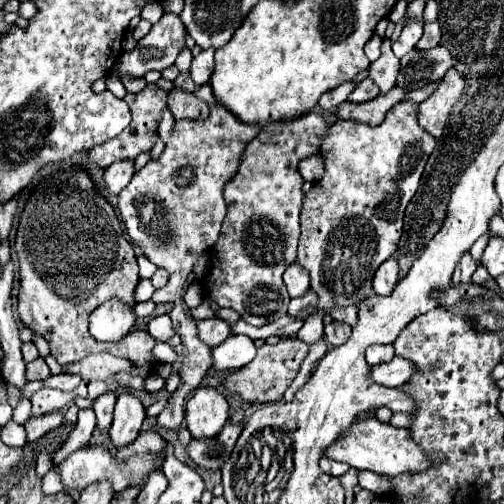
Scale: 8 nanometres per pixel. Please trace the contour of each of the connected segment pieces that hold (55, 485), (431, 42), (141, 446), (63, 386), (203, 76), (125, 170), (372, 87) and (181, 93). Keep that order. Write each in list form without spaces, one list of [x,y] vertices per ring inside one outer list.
[[[47,472],[42,479],[42,491],[45,495],[53,495],[64,490],[60,477],[56,472]]]
[[[434,20],[434,22],[426,22],[426,24],[424,24],[424,34],[422,34],[422,38],[418,40],[416,48],[428,50],[428,48],[438,46],[438,42],[440,42],[440,24],[438,24],[436,20]]]
[[[142,432],[134,442],[130,442],[128,446],[124,448],[118,448],[116,450],[116,458],[128,458],[132,454],[138,454],[138,452],[162,452],[164,450],[164,440],[158,432]]]
[[[58,374],[58,376],[50,376],[50,378],[46,380],[46,386],[58,388],[58,390],[64,390],[64,392],[70,392],[70,390],[74,390],[80,382],[82,382],[82,376],[78,376],[78,374]]]
[[[208,48],[208,50],[202,50],[194,60],[192,60],[192,66],[190,66],[190,76],[192,80],[202,86],[202,84],[208,84],[210,82],[210,76],[214,72],[214,50]]]
[[[120,160],[108,166],[104,172],[106,186],[112,194],[120,194],[120,190],[132,180],[132,176],[134,176],[134,160]]]
[[[364,78],[362,82],[356,84],[356,88],[352,90],[352,94],[348,96],[348,100],[352,104],[362,104],[362,102],[370,102],[372,98],[376,98],[380,92],[378,92],[378,86],[370,80],[370,78]]]
[[[174,88],[168,92],[168,108],[176,120],[206,118],[210,112],[206,102],[198,100],[192,92],[186,92],[184,88]]]

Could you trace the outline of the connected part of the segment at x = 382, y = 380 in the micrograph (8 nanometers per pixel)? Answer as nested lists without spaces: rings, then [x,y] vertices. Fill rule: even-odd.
[[[394,356],[392,362],[386,362],[386,364],[380,364],[380,366],[370,366],[368,370],[368,378],[376,384],[382,384],[382,386],[402,386],[408,382],[408,378],[412,376],[416,368],[412,366],[412,362],[400,358],[400,356]]]

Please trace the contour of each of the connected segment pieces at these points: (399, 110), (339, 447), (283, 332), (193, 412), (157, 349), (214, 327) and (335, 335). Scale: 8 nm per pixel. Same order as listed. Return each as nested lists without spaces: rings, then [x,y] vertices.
[[[400,102],[376,128],[338,120],[324,134],[320,146],[320,156],[324,158],[324,176],[310,188],[310,192],[304,194],[304,206],[300,214],[302,234],[298,246],[298,264],[302,264],[310,272],[310,288],[320,298],[318,310],[326,312],[328,306],[360,304],[364,298],[374,294],[372,276],[376,268],[398,248],[404,224],[404,210],[416,194],[426,160],[436,146],[436,138],[418,126],[416,110],[418,104]]]
[[[356,416],[354,422],[336,438],[326,450],[324,456],[336,462],[346,462],[352,468],[364,468],[382,476],[396,476],[400,472],[424,470],[432,460],[422,454],[422,450],[408,438],[406,428],[394,428],[380,422],[376,416]]]
[[[284,316],[276,322],[269,322],[262,328],[254,328],[251,324],[246,324],[244,320],[238,320],[232,324],[232,334],[246,334],[250,338],[268,338],[268,336],[294,336],[302,328],[302,322],[290,316]]]
[[[200,386],[186,402],[186,424],[194,438],[214,438],[228,420],[226,396],[212,386]]]
[[[156,342],[156,346],[154,346],[154,350],[152,350],[152,358],[154,358],[154,362],[174,362],[178,356],[176,356],[176,352],[166,344],[166,342]]]
[[[206,318],[206,320],[196,320],[196,328],[198,328],[198,338],[208,344],[208,346],[218,346],[220,342],[224,342],[224,338],[230,336],[228,330],[228,322],[224,322],[222,318]]]
[[[330,322],[324,326],[324,338],[332,344],[332,346],[338,346],[338,344],[344,344],[348,340],[348,334],[350,334],[350,326],[344,324],[344,322]]]

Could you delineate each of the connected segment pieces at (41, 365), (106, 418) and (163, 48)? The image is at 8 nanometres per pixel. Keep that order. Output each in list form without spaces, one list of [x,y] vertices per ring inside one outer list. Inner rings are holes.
[[[36,358],[34,362],[26,364],[26,374],[28,374],[28,380],[46,380],[50,376],[50,368],[48,364],[44,362],[44,358]]]
[[[112,390],[100,394],[96,400],[94,400],[94,414],[96,414],[96,428],[100,432],[106,432],[112,424],[112,412],[114,412],[114,402],[116,402],[116,394]]]
[[[164,14],[134,50],[124,52],[116,64],[116,74],[142,78],[150,70],[166,70],[174,64],[184,44],[184,24],[176,14]]]

